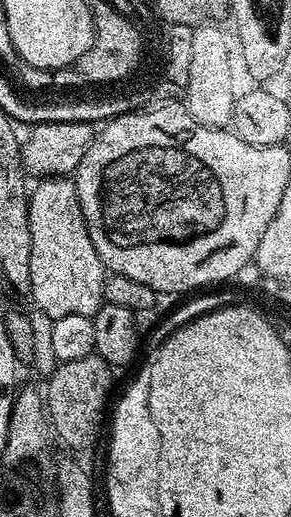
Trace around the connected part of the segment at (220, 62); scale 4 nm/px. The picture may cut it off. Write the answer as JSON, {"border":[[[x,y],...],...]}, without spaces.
{"border":[[[202,25],[195,30],[191,50],[189,82],[185,87],[185,107],[200,125],[208,128],[225,128],[232,123],[237,89],[231,85],[233,70],[226,49],[225,34],[218,25]]]}

